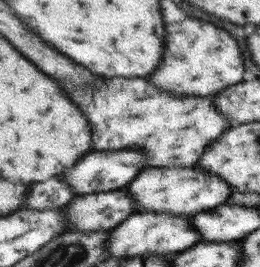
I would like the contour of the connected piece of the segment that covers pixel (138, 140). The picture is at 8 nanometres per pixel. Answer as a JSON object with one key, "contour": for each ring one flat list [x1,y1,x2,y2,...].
{"contour":[[111,78,103,88,75,88,71,82,61,82,71,96,75,96,75,104,83,108,91,123,91,139,95,151,112,151,121,149,137,149,145,153,145,168,147,167,195,167,195,162,205,154,209,144,213,144,232,124,221,111,217,112,215,102,203,96,175,96,165,92,143,78]]}

